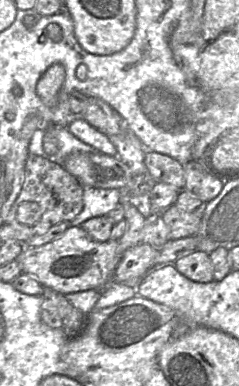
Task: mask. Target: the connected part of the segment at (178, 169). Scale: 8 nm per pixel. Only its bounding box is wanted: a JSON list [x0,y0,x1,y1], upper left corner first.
[144,151,185,191]

